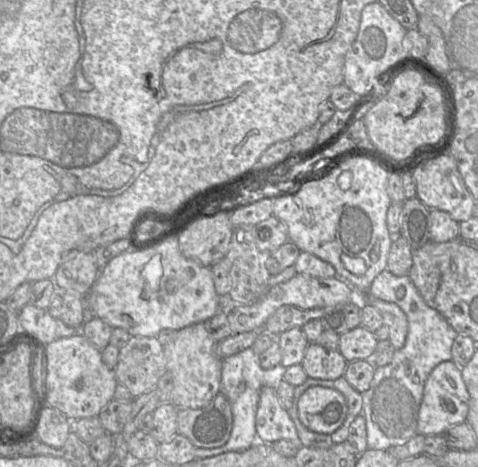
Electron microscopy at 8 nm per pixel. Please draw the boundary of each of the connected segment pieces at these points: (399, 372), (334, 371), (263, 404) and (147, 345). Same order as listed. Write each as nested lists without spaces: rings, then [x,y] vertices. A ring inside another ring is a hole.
[[[385,269],[374,278],[367,294],[362,294],[350,282],[345,282],[354,291],[355,300],[364,304],[367,303],[366,296],[369,296],[394,303],[405,313],[408,320],[405,344],[394,351],[389,364],[375,368],[369,389],[361,393],[368,449],[388,450],[406,443],[417,434],[418,413],[426,379],[438,364],[452,360],[452,345],[458,333],[441,313],[426,304],[408,275],[397,276]],[[400,287],[406,290],[402,299],[396,296]]]
[[[310,343],[301,366],[309,378],[335,380],[344,375],[348,361],[338,350],[328,350]]]
[[[261,389],[255,424],[260,442],[273,444],[279,440],[289,440],[302,446],[293,420],[279,401],[277,389]]]
[[[131,336],[119,349],[114,373],[133,399],[154,389],[167,371],[163,347],[156,337]]]

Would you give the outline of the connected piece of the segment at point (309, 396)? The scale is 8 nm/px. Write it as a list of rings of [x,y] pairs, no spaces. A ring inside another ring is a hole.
[[[312,386],[298,401],[298,415],[309,430],[331,435],[347,416],[346,399],[341,392],[333,388]]]

